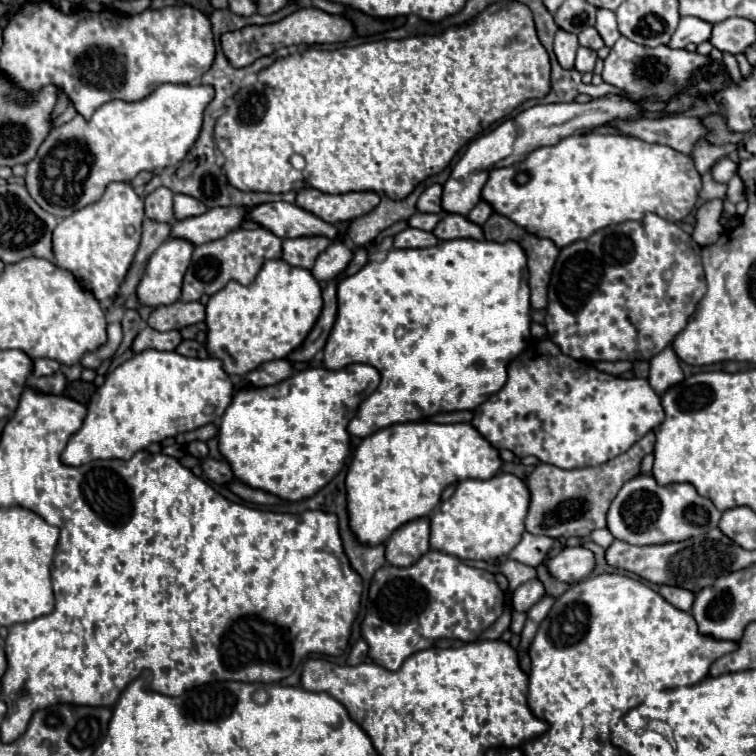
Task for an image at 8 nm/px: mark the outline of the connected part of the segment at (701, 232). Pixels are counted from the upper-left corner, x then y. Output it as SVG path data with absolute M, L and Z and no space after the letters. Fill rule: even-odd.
M716 198L716 200L710 200L706 202L698 214L696 214L696 228L694 228L694 234L692 238L700 244L700 246L710 246L714 244L722 230L720 230L720 216L722 216L722 200Z

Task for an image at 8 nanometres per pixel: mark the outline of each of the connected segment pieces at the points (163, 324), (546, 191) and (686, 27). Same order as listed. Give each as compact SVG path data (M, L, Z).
M174 302L170 306L158 306L148 318L148 326L166 332L202 322L204 318L206 318L206 310L202 302Z
M586 132L566 136L554 146L536 148L526 156L524 162L492 170L482 188L482 198L490 202L498 214L510 218L530 232L536 232L542 238L550 238L558 248L562 248L592 236L596 230L602 230L610 224L642 220L648 212L654 212L670 222L682 222L694 210L700 188L700 174L688 154L676 152L674 148L662 144L648 144L624 134Z
M686 16L686 18L680 20L678 30L674 32L674 36L668 42L668 46L672 46L672 48L684 48L688 42L702 44L702 42L710 40L710 34L712 34L712 24L710 22L702 22L700 18Z

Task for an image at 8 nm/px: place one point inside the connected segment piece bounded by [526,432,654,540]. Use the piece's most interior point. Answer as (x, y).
(565, 503)

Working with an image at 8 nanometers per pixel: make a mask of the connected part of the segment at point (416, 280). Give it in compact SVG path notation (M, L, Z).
M446 240L432 248L408 248L408 250L390 250L382 262L368 262L360 272L354 276L344 278L338 284L338 316L330 338L324 348L324 366L328 370L342 370L352 362L362 362L374 366L382 380L380 386L370 394L368 408L358 410L358 414L350 420L348 432L356 438L366 438L386 426L400 424L400 422L414 422L428 418L440 410L454 412L454 410L474 410L486 396L498 392L506 384L508 364L526 348L526 340L530 338L530 286L528 286L528 268L526 268L526 252L518 242L482 242L482 240Z

